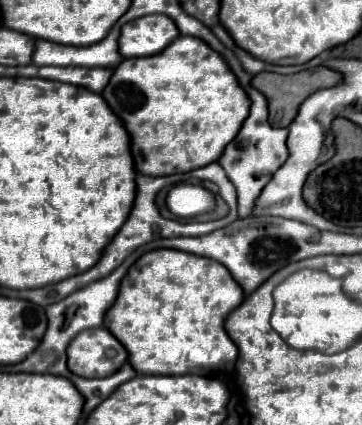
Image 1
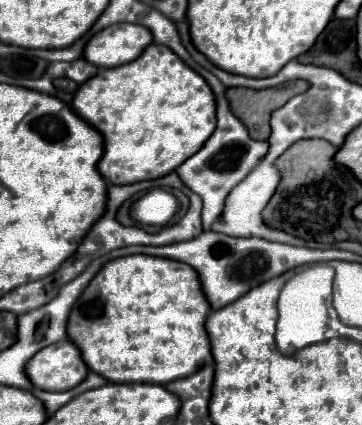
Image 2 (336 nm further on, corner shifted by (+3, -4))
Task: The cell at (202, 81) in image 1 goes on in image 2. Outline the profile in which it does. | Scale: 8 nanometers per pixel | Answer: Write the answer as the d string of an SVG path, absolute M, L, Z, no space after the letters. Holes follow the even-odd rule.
M150 45L136 61L112 69L100 69L88 79L72 101L72 109L98 129L104 137L104 157L98 163L102 177L112 185L128 185L146 179L158 179L178 169L216 129L216 97L202 75L190 69L166 45Z

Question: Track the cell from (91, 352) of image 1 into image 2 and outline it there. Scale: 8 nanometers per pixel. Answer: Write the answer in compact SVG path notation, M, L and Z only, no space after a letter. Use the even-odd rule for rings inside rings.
M66 339L38 351L36 357L28 361L26 373L40 389L68 391L86 379L88 367L80 349Z

